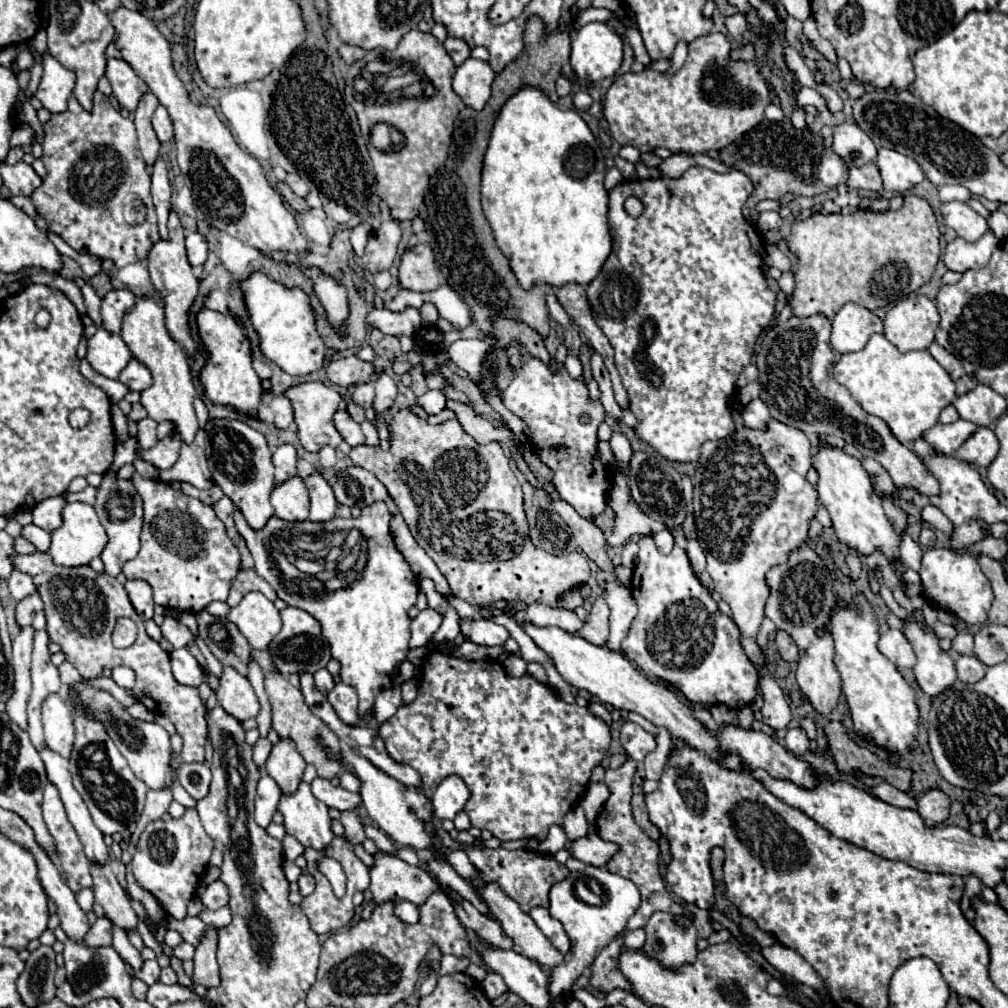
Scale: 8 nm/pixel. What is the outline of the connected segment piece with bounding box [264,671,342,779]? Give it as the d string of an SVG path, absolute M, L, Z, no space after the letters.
M278 671L270 673L264 683L266 683L268 699L270 699L270 703L272 703L272 727L276 729L276 733L278 733L280 737L290 737L290 739L298 745L298 751L302 753L304 761L316 767L318 777L334 779L336 775L340 775L342 763L340 763L338 759L330 759L328 753L326 753L326 751L334 751L334 755L338 755L338 751L340 751L340 741L338 741L338 737L334 737L334 733L330 733L330 729L328 729L326 725L322 725L322 719L316 717L316 715L308 709L304 697L302 697L302 691L296 689L296 687L292 687L292 685L288 683L288 679L282 677Z

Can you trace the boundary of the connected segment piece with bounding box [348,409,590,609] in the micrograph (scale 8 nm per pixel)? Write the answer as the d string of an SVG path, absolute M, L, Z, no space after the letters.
M400 409L390 421L388 421L388 427L390 427L390 449L384 451L380 445L360 445L360 447L354 447L350 449L348 457L354 461L354 465L370 471L372 475L378 477L380 483L384 483L384 487L388 489L388 495L392 497L392 501L396 503L400 515L404 517L406 525L410 527L416 543L432 557L432 561L438 565L440 573L444 575L444 579L448 581L450 585L450 591L468 601L472 607L488 607L492 605L494 601L526 601L526 603L544 603L544 605L552 605L556 607L556 599L560 599L562 593L570 591L570 589L576 589L578 585L586 583L590 579L590 567L588 567L588 557L584 553L560 553L560 555L552 555L552 553L546 553L546 551L540 551L532 541L530 541L530 535L528 535L528 523L526 523L526 515L524 515L524 507L522 507L522 487L520 487L511 467L510 459L506 456L502 447L492 441L488 445L478 445L464 429L458 421L446 421L446 423L440 423L440 425L430 425L426 419L420 419L418 415L414 415L410 409Z

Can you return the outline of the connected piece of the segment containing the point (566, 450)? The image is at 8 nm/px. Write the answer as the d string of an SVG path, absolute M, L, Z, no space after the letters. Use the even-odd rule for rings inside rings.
M530 359L520 365L514 381L504 391L504 405L526 421L540 459L554 471L552 483L560 497L588 521L602 513L604 493L610 489L610 473L600 461L596 431L606 413L600 401L588 397L586 383L572 379L564 367L558 367L558 373L552 373L542 361ZM584 415L590 417L588 423L582 423Z

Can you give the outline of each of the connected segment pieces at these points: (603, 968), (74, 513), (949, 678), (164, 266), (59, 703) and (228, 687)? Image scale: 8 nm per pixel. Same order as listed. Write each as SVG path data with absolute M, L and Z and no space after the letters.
M618 935L608 947L604 947L592 963L590 985L600 993L610 993L612 989L626 989L630 991L630 981L618 971L618 957L622 953L624 935Z
M68 503L62 509L62 525L52 531L52 543L50 543L50 557L56 565L64 567L78 567L78 565L88 565L94 557L102 553L106 547L106 531L102 529L98 515L94 513L92 505L86 503Z
M914 617L904 623L904 635L912 641L912 649L918 657L914 665L918 687L928 697L936 697L956 681L954 661L946 651L938 647L938 637L934 629L924 631Z
M170 211L168 217L168 239L160 239L156 241L146 259L148 259L148 273L150 273L150 283L154 287L156 297L160 299L160 305L164 307L164 319L166 319L166 329L168 333L180 343L184 345L184 349L188 351L188 355L194 355L194 351L198 349L198 343L190 337L190 327L188 327L188 311L194 303L194 297L198 295L198 279L192 275L192 267L188 263L186 257L186 245L184 245L184 229L182 223L178 219L178 215L174 211Z
M54 693L44 701L42 723L46 747L68 759L74 745L74 721L68 703L60 695Z
M224 669L224 673L220 675L216 699L218 705L238 721L256 717L260 711L260 703L250 681L242 677L236 669Z

